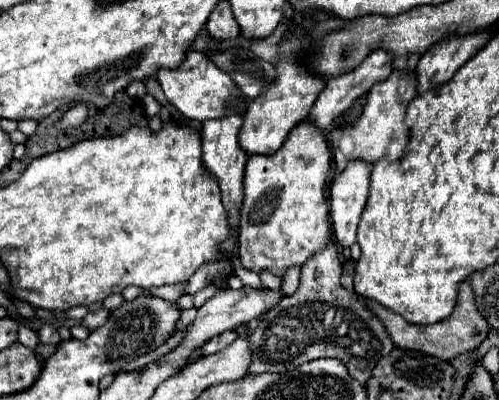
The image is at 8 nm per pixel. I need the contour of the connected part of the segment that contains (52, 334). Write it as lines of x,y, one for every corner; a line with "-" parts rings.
43,325
39,329
39,341
41,343
49,343
49,345
59,345
61,343
61,337
59,337
59,331
55,325

